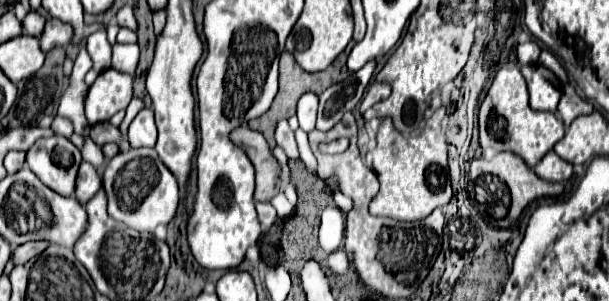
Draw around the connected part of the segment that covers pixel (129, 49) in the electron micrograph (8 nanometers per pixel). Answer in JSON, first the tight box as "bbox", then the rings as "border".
{"bbox":[111,44,139,74],"border":[[[113,44],[113,58],[111,58],[111,68],[119,72],[133,74],[139,62],[139,46],[137,44]]]}

